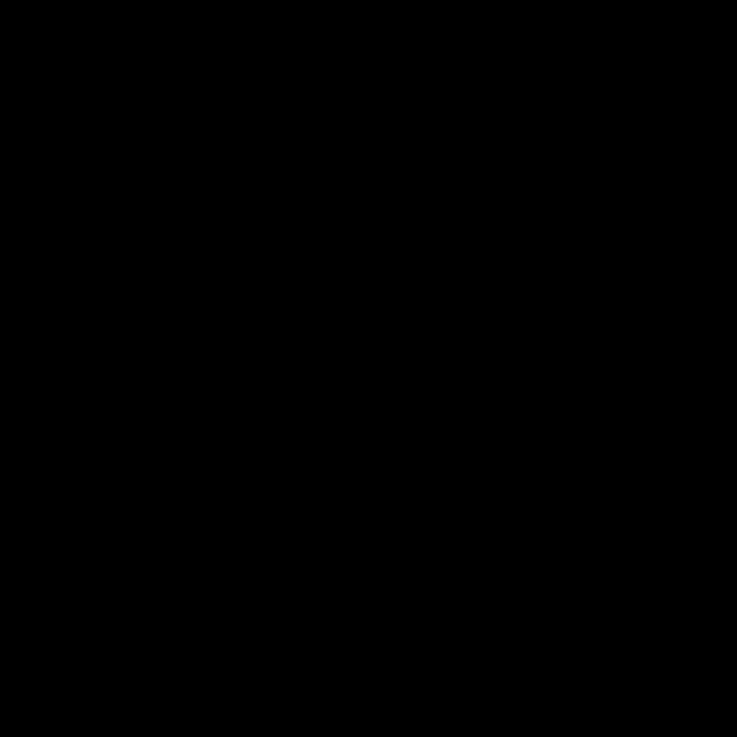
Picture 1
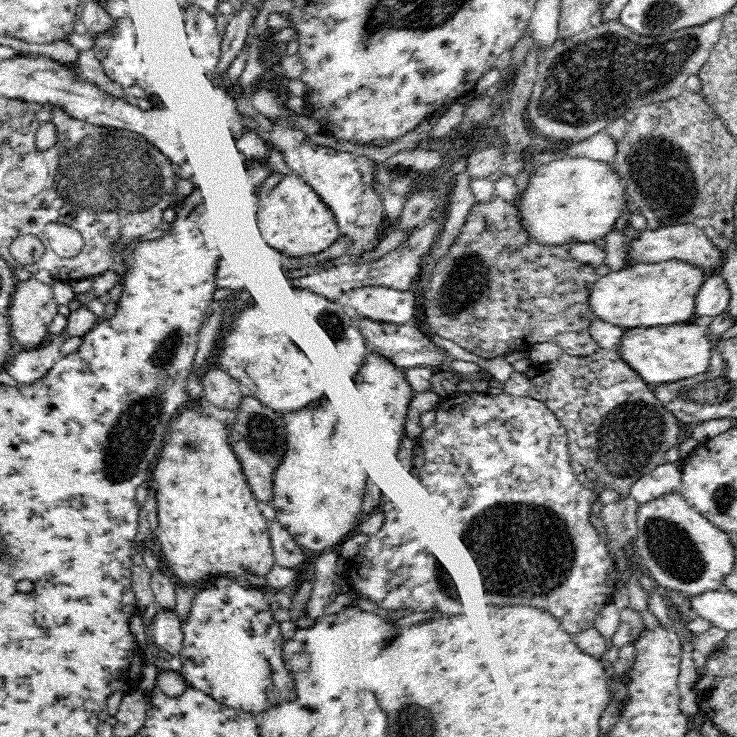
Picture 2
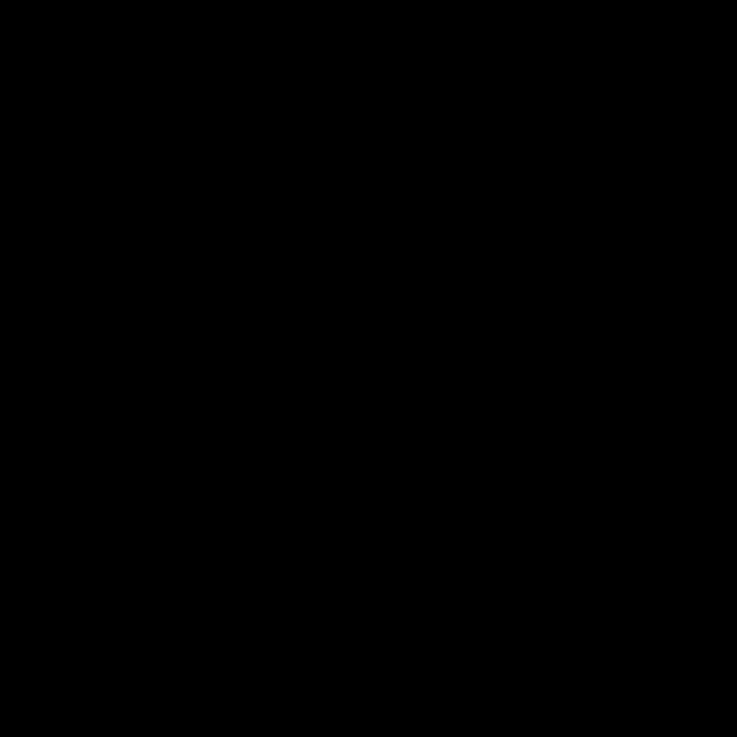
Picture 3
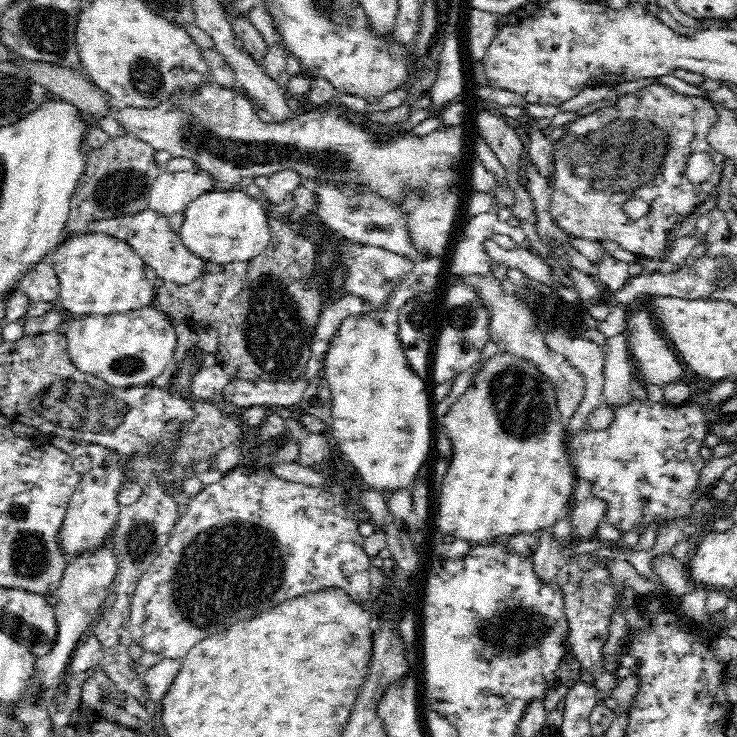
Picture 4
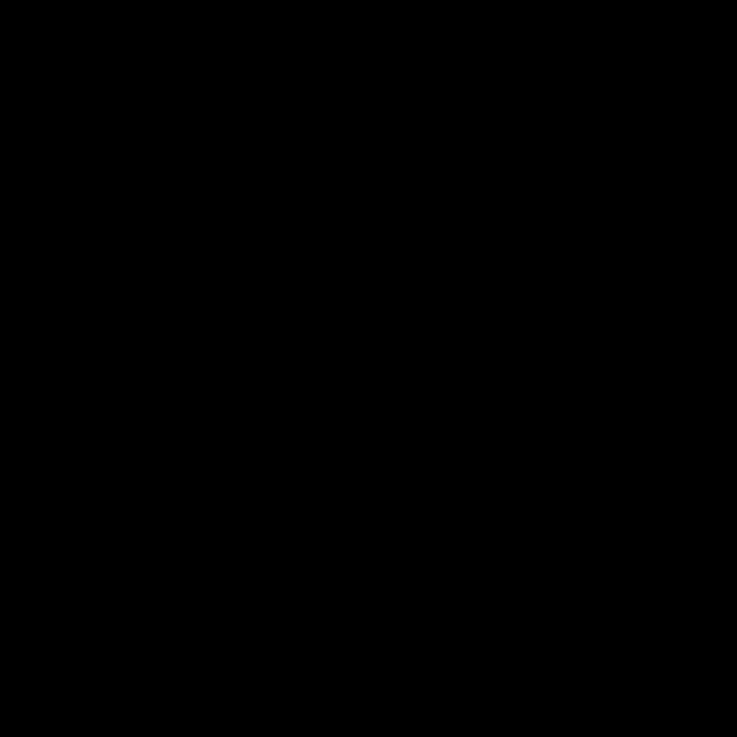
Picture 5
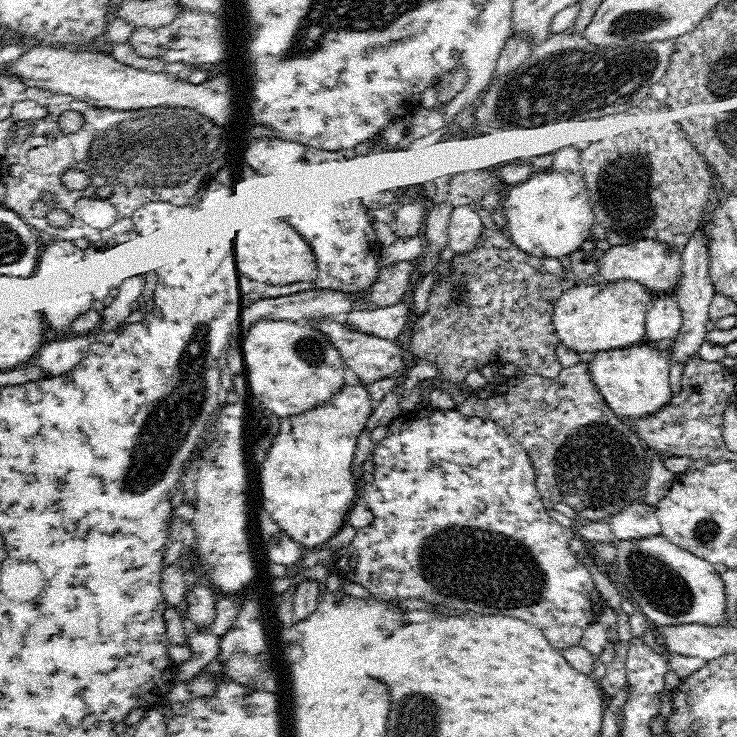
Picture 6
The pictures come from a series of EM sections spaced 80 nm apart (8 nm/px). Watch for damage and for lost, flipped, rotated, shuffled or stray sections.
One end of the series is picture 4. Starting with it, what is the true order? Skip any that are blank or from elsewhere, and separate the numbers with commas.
4, 2, 6

